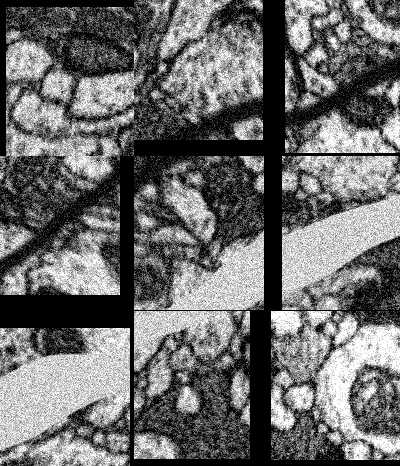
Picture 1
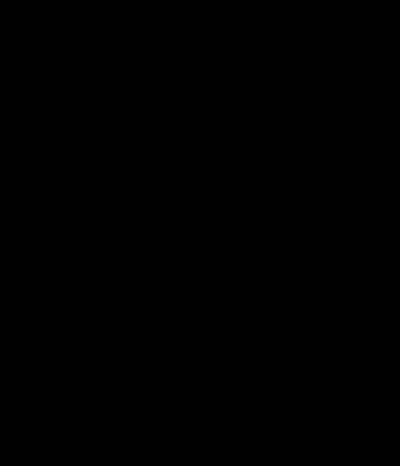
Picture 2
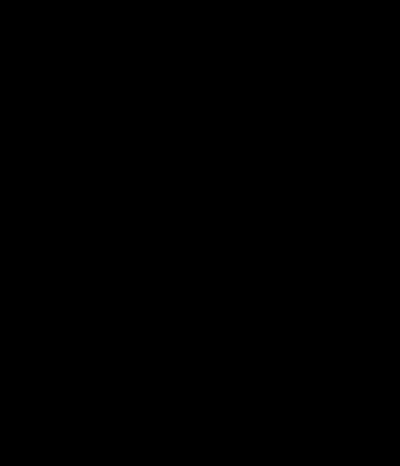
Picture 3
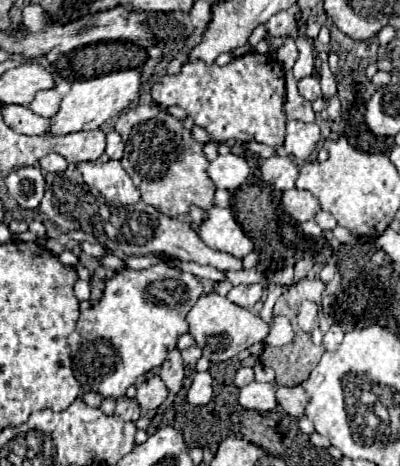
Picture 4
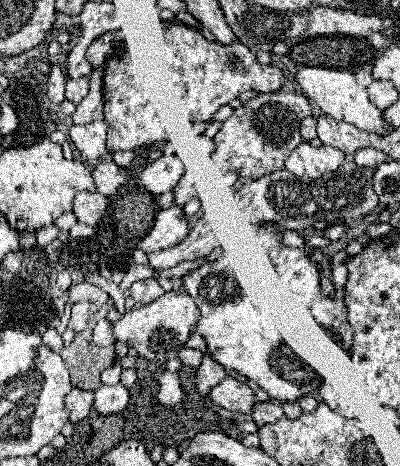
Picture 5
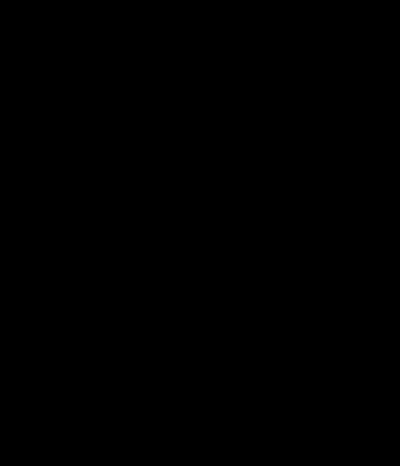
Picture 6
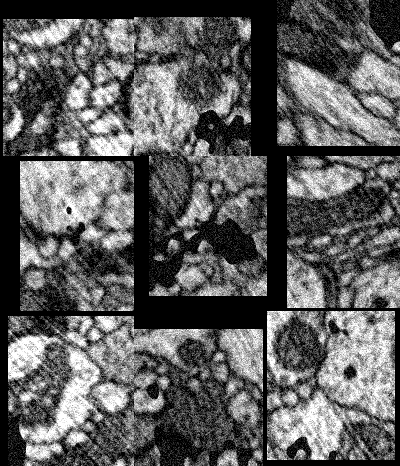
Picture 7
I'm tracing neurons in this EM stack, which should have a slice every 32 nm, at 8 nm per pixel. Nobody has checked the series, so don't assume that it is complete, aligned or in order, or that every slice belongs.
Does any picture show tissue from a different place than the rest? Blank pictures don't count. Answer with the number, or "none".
none

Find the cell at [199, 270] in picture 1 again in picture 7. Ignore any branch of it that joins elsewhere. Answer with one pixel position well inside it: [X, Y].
[188, 343]

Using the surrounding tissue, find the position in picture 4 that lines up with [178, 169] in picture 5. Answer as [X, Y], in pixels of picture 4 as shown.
[212, 169]

